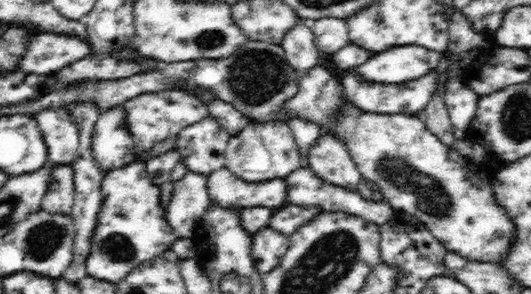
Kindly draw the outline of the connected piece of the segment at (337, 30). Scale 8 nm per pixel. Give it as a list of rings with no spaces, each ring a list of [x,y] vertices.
[[[323,17],[312,21],[311,31],[314,33],[314,44],[318,50],[332,54],[340,48],[344,48],[348,40],[348,20],[340,17]]]

